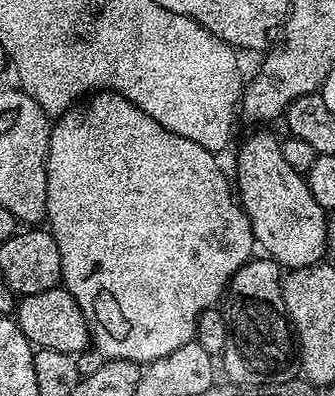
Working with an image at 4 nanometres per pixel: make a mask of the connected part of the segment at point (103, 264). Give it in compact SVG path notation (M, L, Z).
M93 92L55 118L48 134L46 225L52 238L58 243L58 251L62 255L60 275L63 288L67 289L68 294L78 303L85 317L101 325L101 329L97 333L95 330L94 333L94 349L96 345L97 351L101 353L99 356L103 360L147 363L162 359L162 355L170 355L170 351L178 351L178 347L195 338L196 324L201 313L213 308L217 304L216 300L223 293L225 296L233 275L253 256L252 224L239 200L234 196L229 174L227 177L216 161L219 161L217 154L190 139L182 139L182 135L174 135L174 131L166 131L162 123L150 119L146 111L130 103L130 99L126 99L120 93Z

